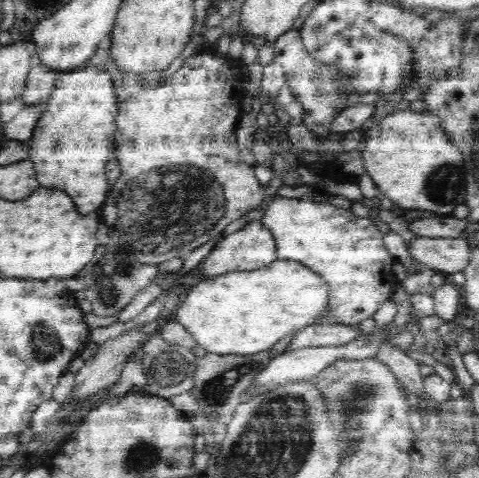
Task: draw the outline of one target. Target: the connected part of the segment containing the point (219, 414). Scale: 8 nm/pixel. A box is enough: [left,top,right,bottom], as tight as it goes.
[189,350,274,424]

